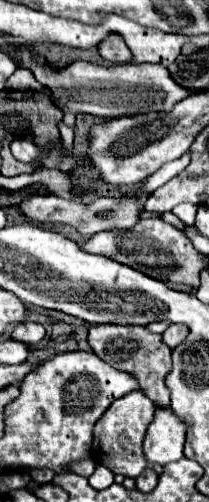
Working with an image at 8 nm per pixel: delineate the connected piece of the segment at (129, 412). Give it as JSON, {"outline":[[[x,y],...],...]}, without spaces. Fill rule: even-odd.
{"outline":[[[134,390],[108,408],[108,412],[94,426],[94,444],[92,444],[92,460],[96,464],[104,464],[114,474],[122,474],[128,478],[138,478],[146,468],[146,460],[142,454],[142,440],[146,436],[148,424],[152,422],[156,406],[140,392]]]}

